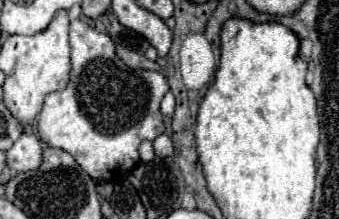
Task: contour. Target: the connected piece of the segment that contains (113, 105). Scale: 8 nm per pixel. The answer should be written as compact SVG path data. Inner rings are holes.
M82 19L70 23L70 47L72 47L72 69L68 87L62 91L48 93L44 107L38 115L38 137L44 145L68 151L76 163L96 181L114 181L128 175L138 163L138 145L148 139L154 141L164 133L164 117L160 113L160 101L166 95L168 81L160 71L130 69L116 55L116 43L108 33L96 31Z

